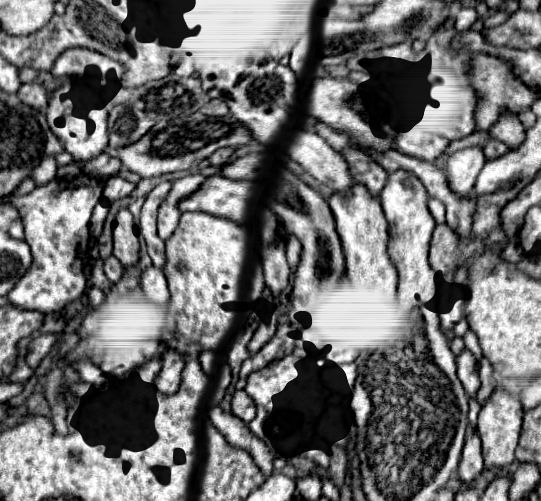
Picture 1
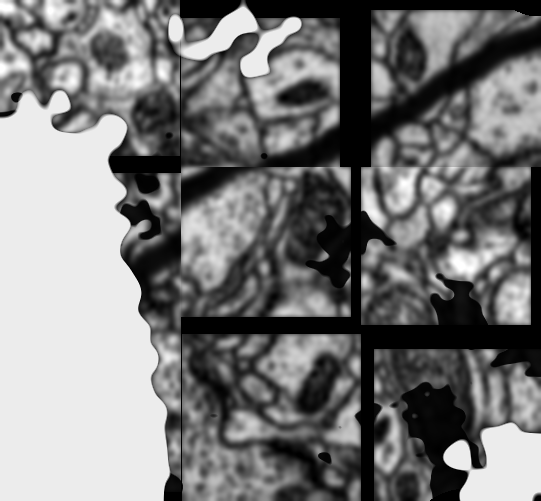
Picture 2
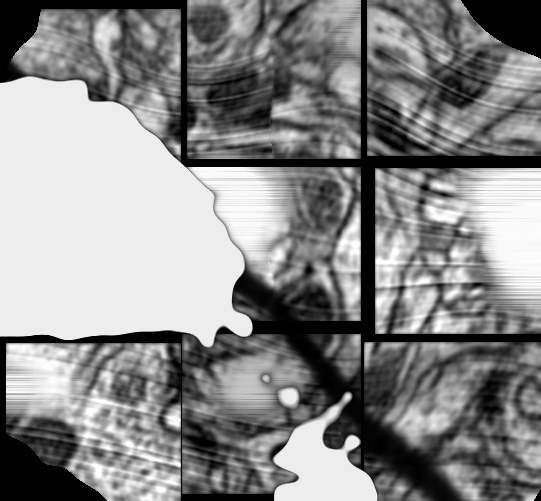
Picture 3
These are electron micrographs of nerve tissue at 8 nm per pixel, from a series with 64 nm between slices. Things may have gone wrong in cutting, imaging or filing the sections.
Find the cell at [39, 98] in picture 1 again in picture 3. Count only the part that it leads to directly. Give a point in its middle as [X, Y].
[132, 72]

